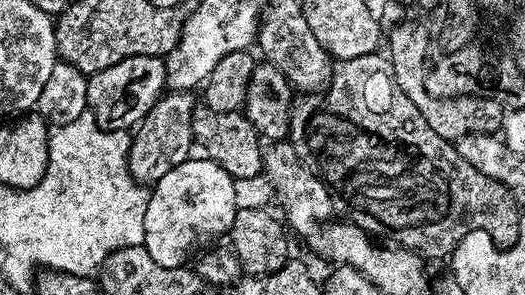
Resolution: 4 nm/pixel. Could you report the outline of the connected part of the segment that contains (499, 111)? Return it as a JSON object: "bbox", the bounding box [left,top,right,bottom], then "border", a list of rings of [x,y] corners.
{"bbox":[387,19,506,141],"border":[[[408,19],[400,23],[392,32],[387,32],[387,58],[392,60],[396,83],[406,93],[410,101],[418,108],[418,113],[426,117],[430,129],[444,139],[455,141],[467,134],[493,134],[499,132],[506,114],[505,108],[494,98],[478,97],[477,95],[460,95],[457,98],[434,97],[426,89],[425,78],[430,66],[430,36],[427,26],[416,19]]]}

